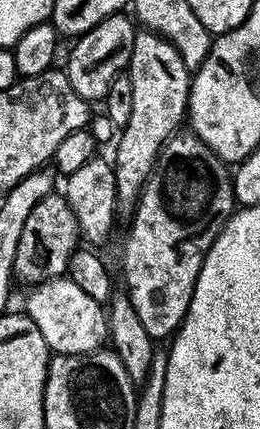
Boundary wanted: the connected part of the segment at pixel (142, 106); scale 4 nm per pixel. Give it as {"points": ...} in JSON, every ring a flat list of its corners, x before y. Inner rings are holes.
{"points":[[141,29,134,40,134,52,128,61,126,75,133,89,130,120,115,139,116,201,121,211,128,212,136,205,142,188,156,163,160,149,177,133,180,121,188,113,190,71,174,44,153,30]]}

